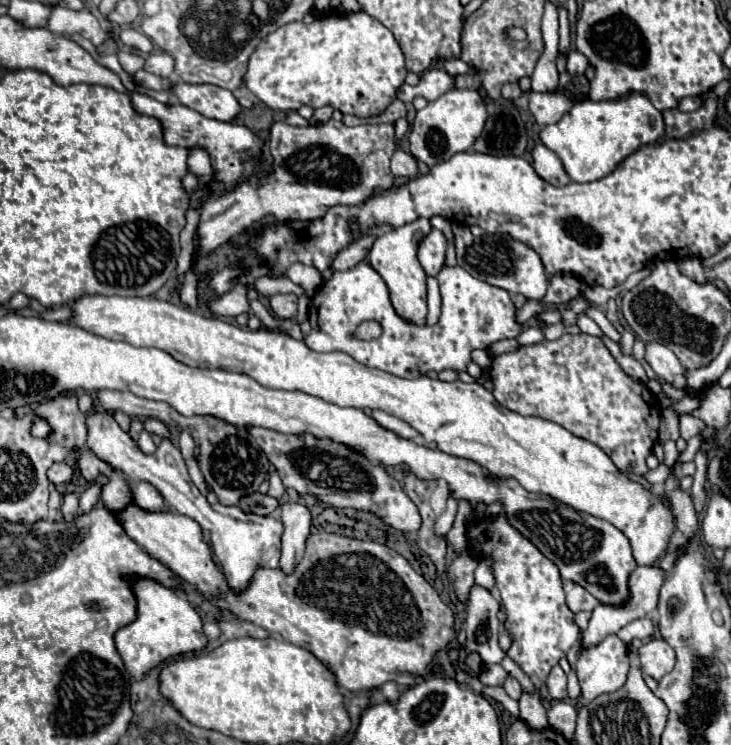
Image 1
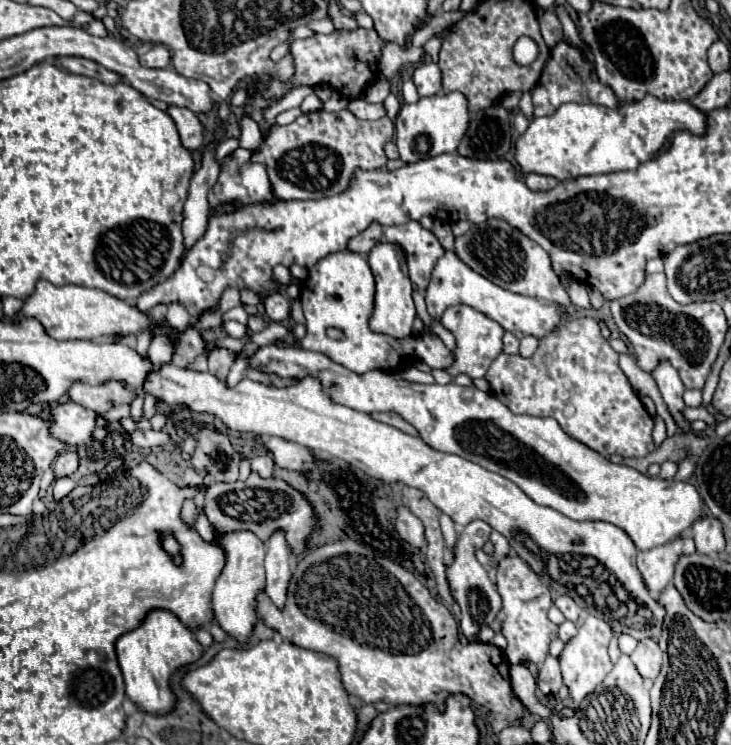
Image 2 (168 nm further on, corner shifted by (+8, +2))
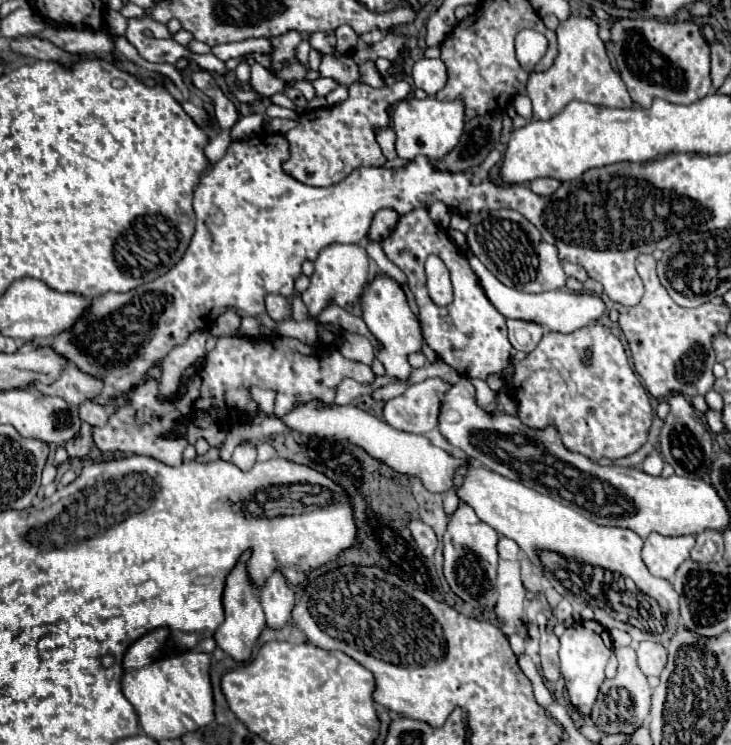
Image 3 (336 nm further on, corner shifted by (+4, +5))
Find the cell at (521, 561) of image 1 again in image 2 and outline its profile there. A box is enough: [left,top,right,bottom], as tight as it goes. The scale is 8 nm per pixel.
[495,554,559,666]

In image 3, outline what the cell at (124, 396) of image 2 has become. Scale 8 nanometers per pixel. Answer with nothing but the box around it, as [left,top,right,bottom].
[33,363,103,405]

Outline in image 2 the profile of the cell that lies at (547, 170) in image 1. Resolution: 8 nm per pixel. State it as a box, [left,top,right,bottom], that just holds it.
[525,174,557,190]

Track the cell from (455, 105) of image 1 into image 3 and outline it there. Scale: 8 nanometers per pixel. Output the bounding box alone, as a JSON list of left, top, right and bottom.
[391,97,463,161]

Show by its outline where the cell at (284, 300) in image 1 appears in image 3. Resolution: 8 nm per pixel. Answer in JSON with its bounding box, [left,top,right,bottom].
[265,295,291,323]

